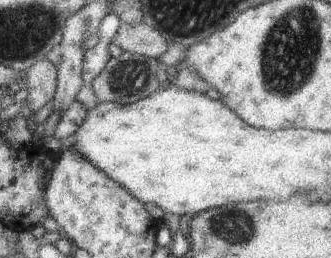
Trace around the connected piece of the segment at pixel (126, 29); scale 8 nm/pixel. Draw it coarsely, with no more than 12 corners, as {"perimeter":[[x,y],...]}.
{"perimeter":[[144,22],[121,23],[112,42],[159,59],[167,40]]}

